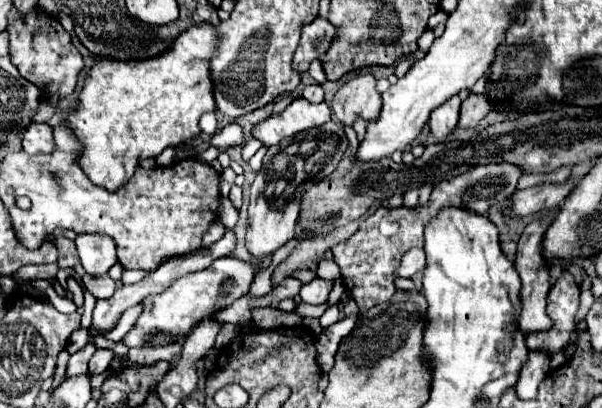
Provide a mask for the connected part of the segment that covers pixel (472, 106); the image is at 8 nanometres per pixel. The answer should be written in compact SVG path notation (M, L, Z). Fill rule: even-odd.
M469 93L469 97L461 105L459 127L475 127L487 115L489 109L489 99L485 99L485 95Z

